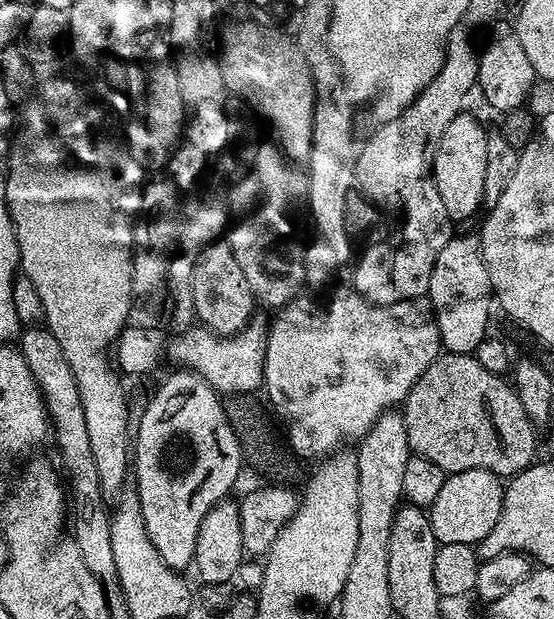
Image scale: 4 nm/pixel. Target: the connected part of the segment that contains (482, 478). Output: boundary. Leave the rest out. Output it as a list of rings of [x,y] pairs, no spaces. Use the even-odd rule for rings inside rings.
[[[485,469],[447,474],[442,483],[442,491],[438,499],[434,499],[430,510],[432,530],[437,542],[440,545],[466,543],[473,547],[479,546],[480,541],[490,535],[494,523],[498,523],[498,515],[502,515],[504,487],[505,482],[501,478]]]

